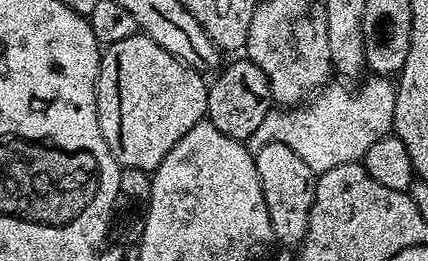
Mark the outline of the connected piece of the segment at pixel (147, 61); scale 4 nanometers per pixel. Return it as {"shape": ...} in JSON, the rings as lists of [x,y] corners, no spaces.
{"shape":[[[136,32],[130,39],[118,39],[100,54],[100,70],[96,80],[96,110],[102,139],[114,155],[117,165],[125,169],[154,171],[166,159],[170,147],[190,131],[199,121],[205,120],[208,111],[209,82],[205,74],[191,69],[185,61],[178,60],[166,47],[158,47],[154,39]]]}

